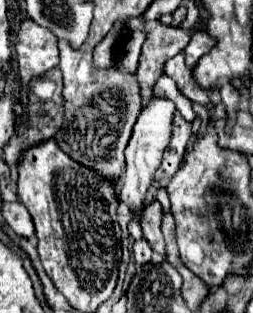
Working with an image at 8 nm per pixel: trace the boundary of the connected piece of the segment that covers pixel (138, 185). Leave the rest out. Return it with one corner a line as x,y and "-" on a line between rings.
151,96
149,104
141,110
141,114
139,114
139,118
135,122
135,128
133,128
133,136
131,136
127,148
125,148
127,170
123,174
123,186
121,186
119,198
125,204
129,204
129,208
135,212
135,218
131,220
131,224
128,226
129,234
135,240
143,238
143,232
141,232
141,226
139,226
139,216
141,216
141,210
143,210
143,196
149,190
149,186
153,184
153,178
155,178
157,166
161,162
161,156
163,156
165,148
171,142
173,114
175,114
175,106
173,106
173,102
169,102
169,98

